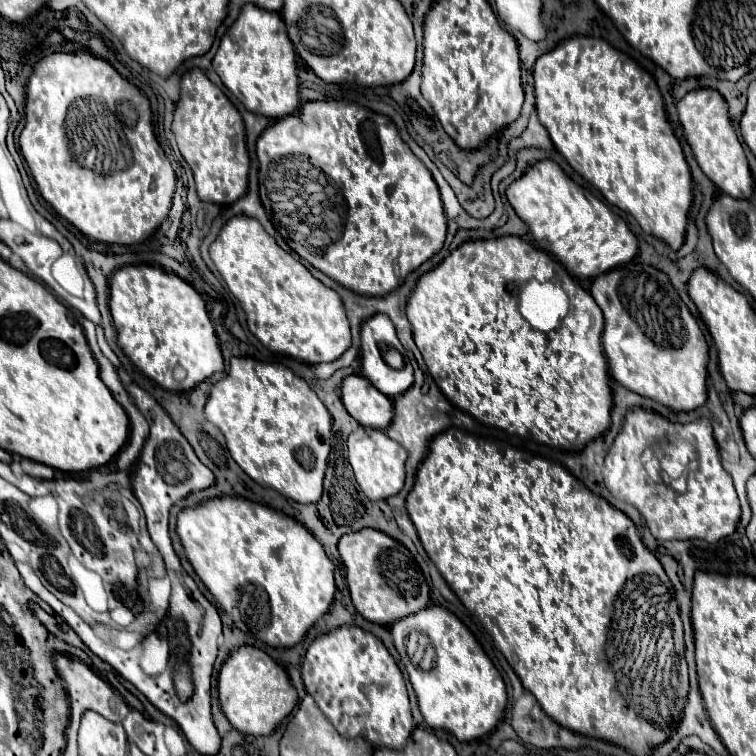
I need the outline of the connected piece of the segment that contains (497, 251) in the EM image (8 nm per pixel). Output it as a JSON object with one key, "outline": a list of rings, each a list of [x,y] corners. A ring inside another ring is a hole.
{"outline":[[[521,237],[477,239],[453,249],[441,265],[417,281],[407,303],[407,317],[413,327],[417,349],[439,389],[453,405],[461,407],[477,421],[567,451],[581,451],[583,445],[609,427],[613,403],[607,361],[601,349],[603,313],[595,299],[559,261]],[[531,279],[559,279],[569,295],[569,315],[553,333],[533,331],[519,313],[519,291]]]}

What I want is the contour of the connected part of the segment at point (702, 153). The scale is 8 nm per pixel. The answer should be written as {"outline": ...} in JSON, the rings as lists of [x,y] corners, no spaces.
{"outline":[[[695,89],[689,91],[679,103],[679,121],[683,125],[683,133],[687,143],[691,145],[695,159],[703,173],[715,183],[721,193],[727,193],[735,199],[747,199],[753,193],[753,177],[743,153],[743,147],[731,127],[727,117],[727,101],[715,89]]]}

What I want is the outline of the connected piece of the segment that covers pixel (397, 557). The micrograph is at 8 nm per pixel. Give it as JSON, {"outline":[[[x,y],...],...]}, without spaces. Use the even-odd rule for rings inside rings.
{"outline":[[[375,529],[355,531],[355,533],[343,535],[339,539],[339,555],[345,565],[345,579],[347,579],[347,587],[349,587],[353,605],[367,621],[379,623],[379,625],[391,625],[393,621],[413,615],[429,605],[429,587],[425,583],[425,577],[423,577],[421,569],[417,567],[413,555],[409,553],[409,549],[405,545],[401,545],[397,539],[393,539],[385,533],[379,533]]]}

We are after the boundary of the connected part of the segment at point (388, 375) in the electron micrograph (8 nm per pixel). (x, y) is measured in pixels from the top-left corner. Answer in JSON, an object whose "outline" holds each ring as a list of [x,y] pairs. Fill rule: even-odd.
{"outline":[[[373,315],[369,317],[367,321],[363,321],[361,325],[361,369],[363,369],[363,375],[381,391],[385,393],[387,397],[397,397],[401,393],[405,393],[411,385],[413,385],[413,367],[411,363],[407,361],[407,355],[405,355],[405,349],[403,345],[399,343],[397,339],[397,333],[395,333],[395,327],[391,325],[391,319],[387,315]],[[395,349],[397,353],[403,355],[403,361],[405,365],[401,369],[393,369],[387,361],[385,361],[385,353]]]}

